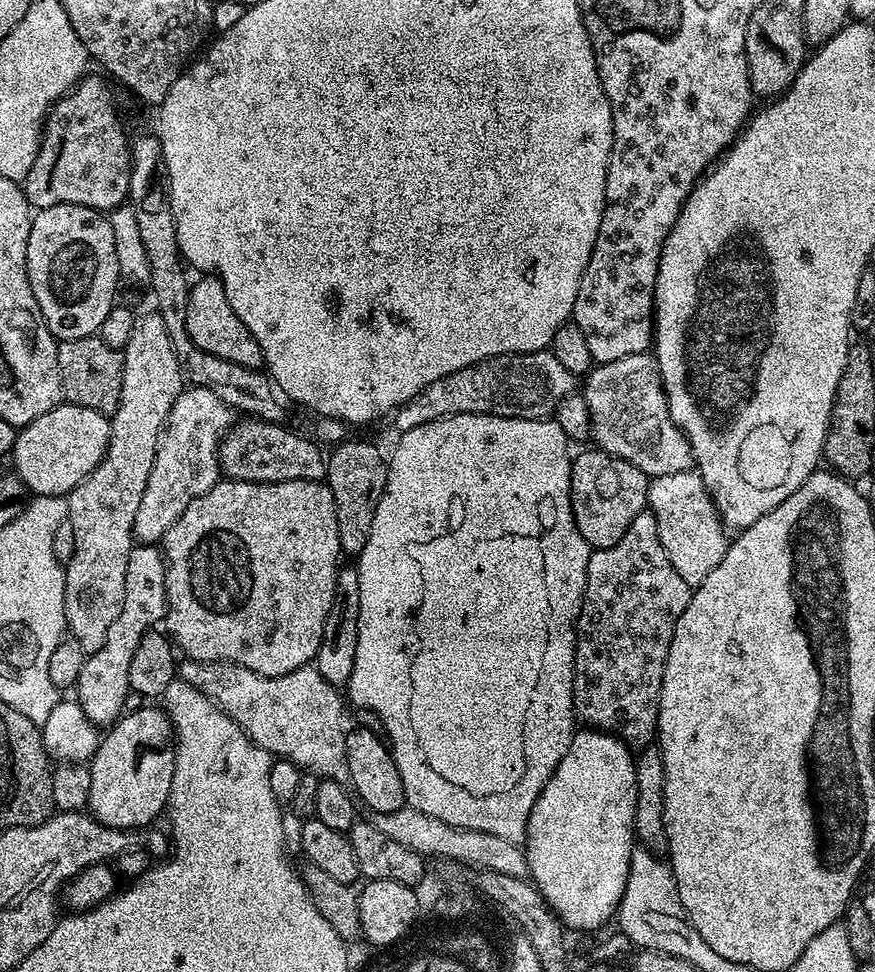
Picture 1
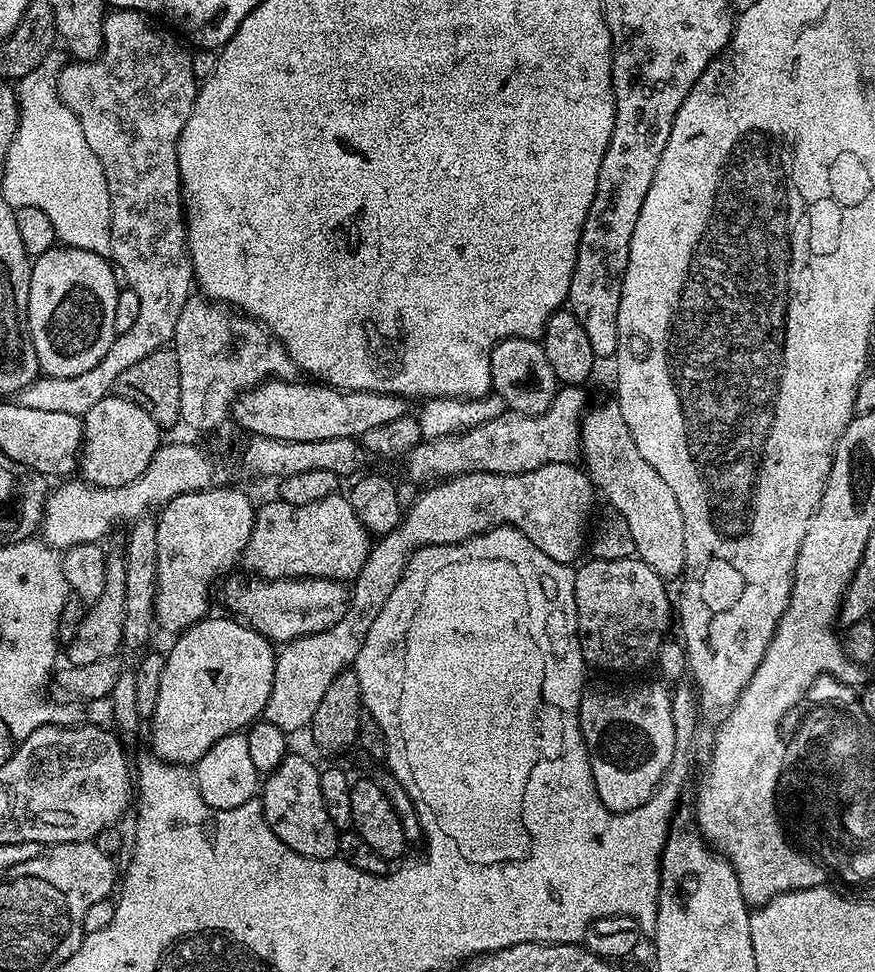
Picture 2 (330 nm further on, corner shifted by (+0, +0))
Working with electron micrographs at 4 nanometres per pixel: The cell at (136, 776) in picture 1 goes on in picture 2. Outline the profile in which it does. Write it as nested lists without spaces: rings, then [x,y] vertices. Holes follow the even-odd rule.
[[[215,614],[209,615],[185,628],[173,639],[176,641],[173,642],[172,649],[167,649],[162,670],[162,687],[158,690],[158,706],[154,706],[154,714],[150,718],[150,752],[168,764],[199,765],[206,750],[210,750],[210,746],[214,746],[218,738],[226,738],[226,734],[247,729],[264,715],[264,707],[274,683],[277,649],[273,641],[258,634],[239,619],[227,619],[223,620]]]

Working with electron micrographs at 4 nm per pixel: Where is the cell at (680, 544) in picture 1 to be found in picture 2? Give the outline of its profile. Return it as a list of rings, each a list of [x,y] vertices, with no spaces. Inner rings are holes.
[[[609,402],[600,404],[597,408],[589,407],[585,411],[584,419],[580,426],[580,450],[582,453],[582,464],[587,471],[587,476],[595,485],[595,491],[605,496],[613,504],[615,515],[626,520],[630,528],[631,537],[634,538],[636,547],[635,555],[646,562],[665,578],[671,576],[679,577],[684,570],[686,562],[686,534],[682,522],[682,510],[678,510],[678,498],[670,491],[670,486],[662,482],[662,477],[642,454],[638,454],[638,446],[630,434],[630,426],[626,426],[626,418],[622,418],[622,410],[619,404]]]

